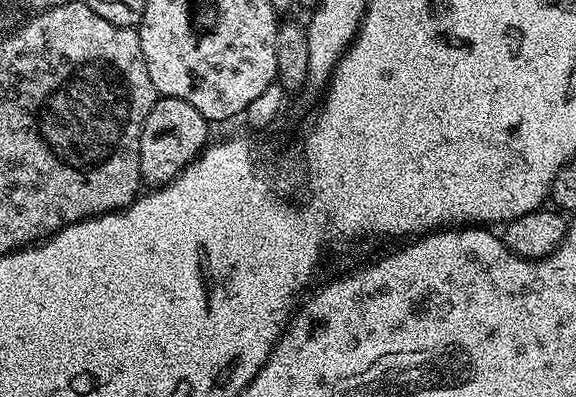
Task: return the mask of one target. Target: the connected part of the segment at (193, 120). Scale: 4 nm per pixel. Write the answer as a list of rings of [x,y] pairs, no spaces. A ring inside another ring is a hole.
[[[160,96],[156,105],[150,110],[150,114],[146,114],[146,122],[142,126],[142,138],[140,139],[141,181],[148,186],[163,186],[176,179],[180,171],[204,151],[210,140],[208,128],[210,128],[209,121],[205,120],[202,114],[198,114],[198,110],[194,110],[194,106],[190,106],[190,102],[182,102],[182,98]]]

